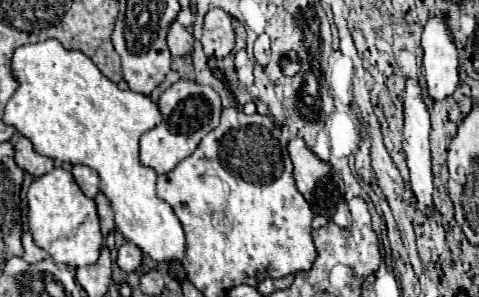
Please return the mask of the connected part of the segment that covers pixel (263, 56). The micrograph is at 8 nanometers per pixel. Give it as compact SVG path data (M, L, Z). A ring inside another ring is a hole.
M265 33L257 37L257 41L255 41L255 45L253 45L253 53L255 53L257 63L259 63L261 67L265 67L267 61L269 61L269 53L271 53L271 49L269 49L269 37L267 37Z

